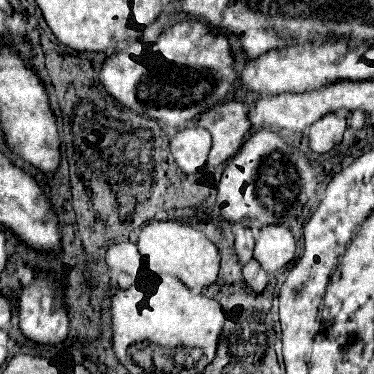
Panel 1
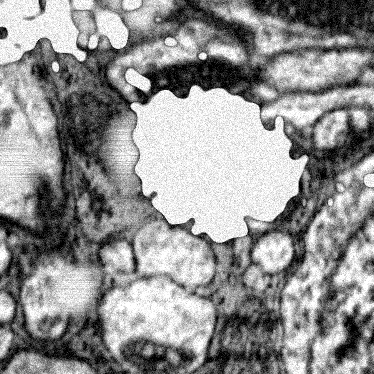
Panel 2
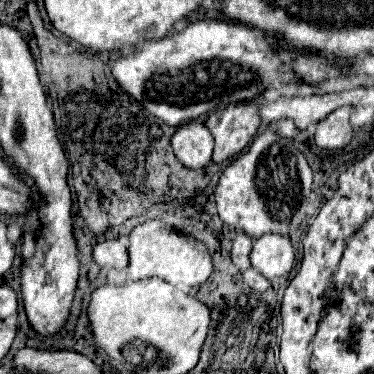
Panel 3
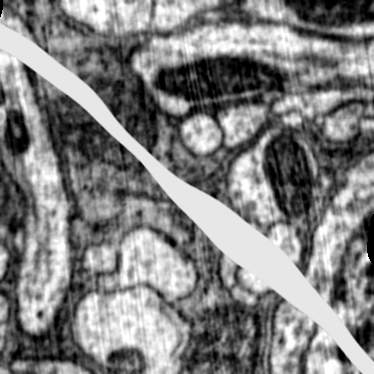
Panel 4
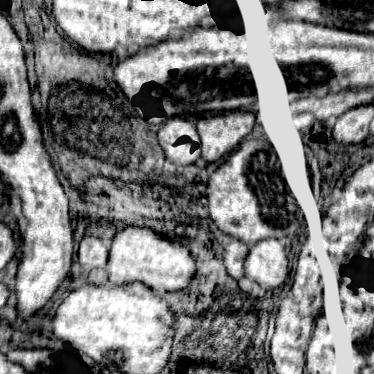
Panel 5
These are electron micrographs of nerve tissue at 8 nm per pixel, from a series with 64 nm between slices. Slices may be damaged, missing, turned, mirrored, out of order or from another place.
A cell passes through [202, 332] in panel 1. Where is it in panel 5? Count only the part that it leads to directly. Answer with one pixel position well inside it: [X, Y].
[124, 327]

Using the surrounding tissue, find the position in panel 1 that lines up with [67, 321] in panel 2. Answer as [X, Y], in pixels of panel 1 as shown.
[67, 321]

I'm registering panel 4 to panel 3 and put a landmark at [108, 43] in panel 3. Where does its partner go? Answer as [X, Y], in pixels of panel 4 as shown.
[118, 31]

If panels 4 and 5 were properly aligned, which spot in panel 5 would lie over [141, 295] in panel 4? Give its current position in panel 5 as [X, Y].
[134, 291]

